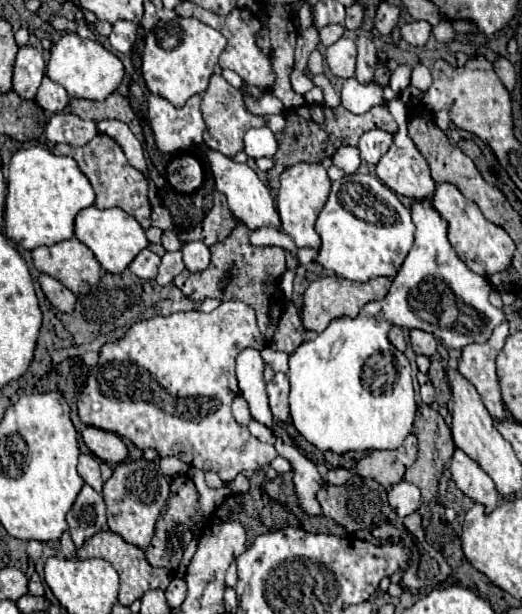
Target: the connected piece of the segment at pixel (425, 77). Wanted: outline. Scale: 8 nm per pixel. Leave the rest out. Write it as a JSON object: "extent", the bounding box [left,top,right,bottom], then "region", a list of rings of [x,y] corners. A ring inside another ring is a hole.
{"extent":[412,65,432,93],"region":[[[416,65],[412,69],[412,85],[418,87],[422,93],[426,93],[428,87],[432,85],[432,73],[430,73],[430,69],[426,69],[424,65]]]}

